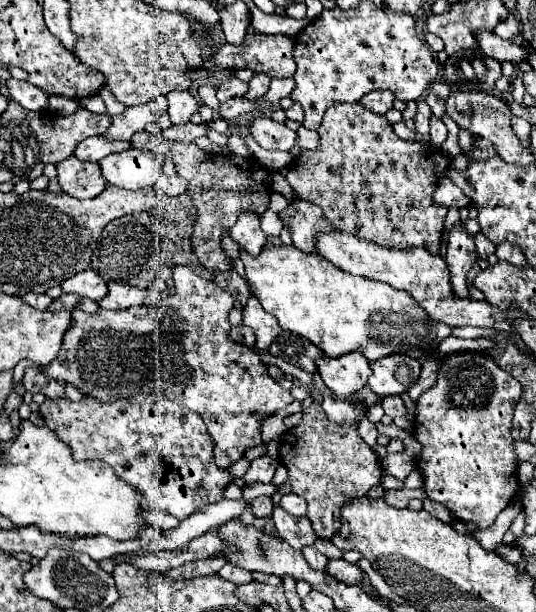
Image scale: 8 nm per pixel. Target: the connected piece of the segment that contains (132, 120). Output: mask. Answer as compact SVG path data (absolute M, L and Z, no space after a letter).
M159 96L159 100L149 100L139 106L129 106L123 114L111 116L111 126L105 132L109 142L115 140L131 140L131 136L143 130L147 124L157 122L159 116L167 112L167 98Z

